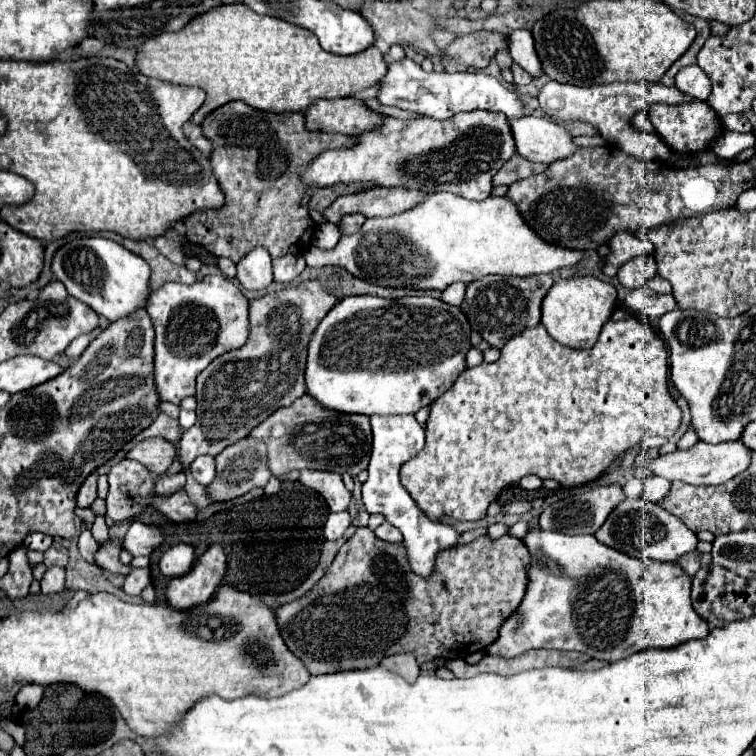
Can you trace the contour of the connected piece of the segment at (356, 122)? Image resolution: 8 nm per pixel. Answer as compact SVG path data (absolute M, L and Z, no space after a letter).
M355 98L319 100L313 108L305 110L303 114L309 130L339 132L349 136L377 130L385 120L385 114L371 110L367 104Z

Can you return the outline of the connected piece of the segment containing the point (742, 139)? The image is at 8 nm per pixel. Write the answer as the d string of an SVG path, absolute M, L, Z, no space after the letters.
M725 131L717 141L711 144L711 148L717 158L721 160L731 161L745 148L753 148L755 145L755 137L752 132L741 134L731 131Z

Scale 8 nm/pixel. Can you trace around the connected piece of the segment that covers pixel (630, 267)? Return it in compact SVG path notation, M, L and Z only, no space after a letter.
M651 254L631 258L629 262L619 266L616 275L619 282L631 290L645 286L655 276L657 276L657 262L655 262L655 256Z

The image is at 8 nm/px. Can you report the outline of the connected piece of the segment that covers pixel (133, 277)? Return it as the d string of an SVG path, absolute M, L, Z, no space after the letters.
M95 236L95 238L71 240L69 244L65 244L63 248L57 250L51 270L53 270L55 278L65 284L65 288L71 296L75 296L77 300L91 306L99 316L107 318L109 322L125 318L125 316L133 314L137 308L145 308L145 302L149 298L149 264L145 264L145 260L141 260L137 254L125 250L121 244L107 240L107 238Z

